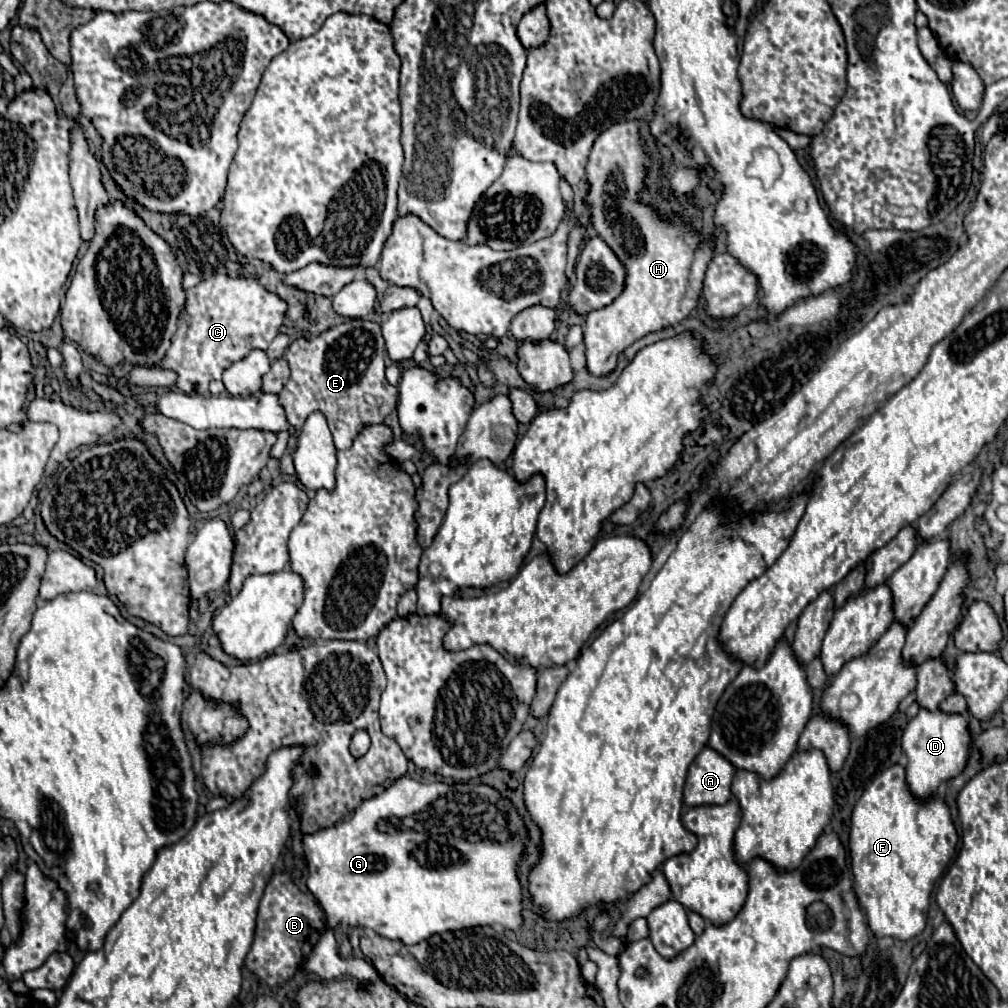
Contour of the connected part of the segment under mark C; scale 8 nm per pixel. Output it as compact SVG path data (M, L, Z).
M213 275L193 289L187 289L187 307L179 319L179 329L161 363L177 371L177 389L193 395L209 395L209 381L221 379L221 373L253 349L267 349L279 333L287 303L267 291L255 277Z

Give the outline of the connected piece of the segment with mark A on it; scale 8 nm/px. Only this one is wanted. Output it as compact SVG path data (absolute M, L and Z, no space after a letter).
M703 747L689 767L685 783L685 805L723 805L731 799L731 781L735 767L719 751Z

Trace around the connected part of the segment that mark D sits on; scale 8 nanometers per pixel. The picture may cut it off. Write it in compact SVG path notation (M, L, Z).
M925 707L919 709L919 713L907 723L903 731L903 751L907 753L907 783L909 789L919 799L929 799L937 793L937 787L941 781L947 781L955 775L959 775L967 763L969 755L969 729L967 719L959 713L945 713L941 709L929 711Z

